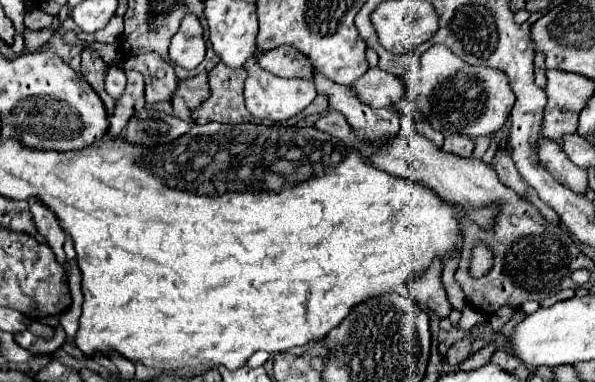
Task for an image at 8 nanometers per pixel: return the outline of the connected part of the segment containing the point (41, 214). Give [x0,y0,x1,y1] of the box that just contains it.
[30,200,68,274]

